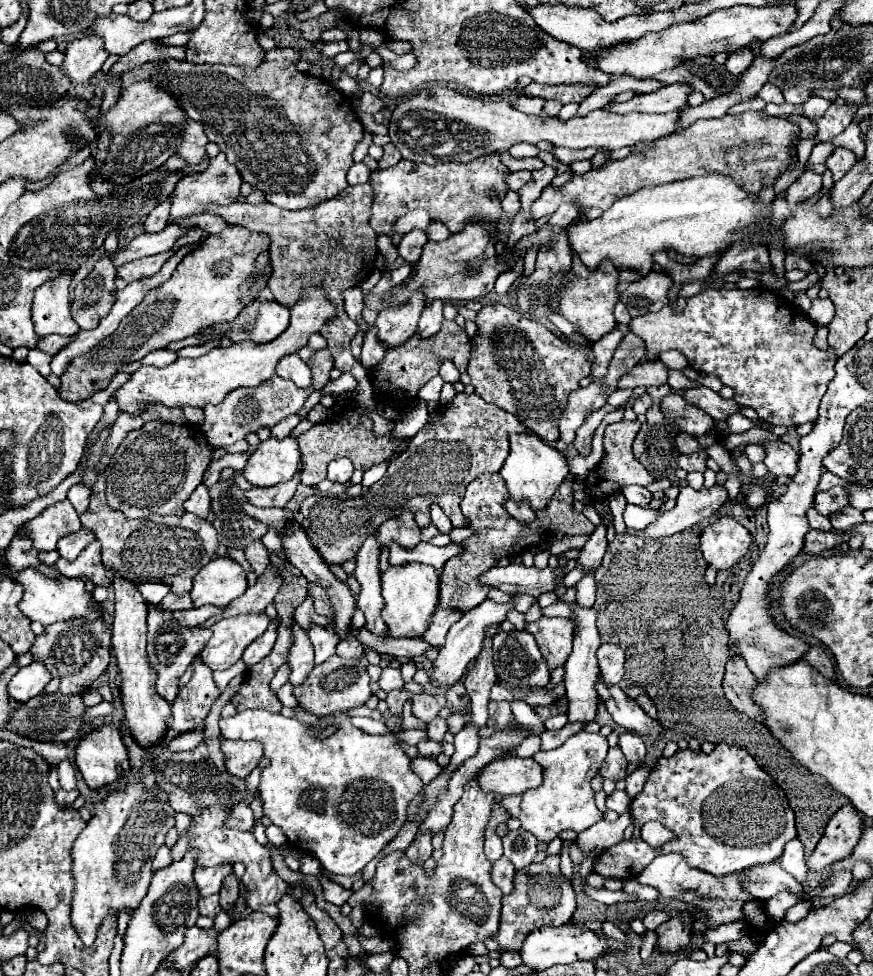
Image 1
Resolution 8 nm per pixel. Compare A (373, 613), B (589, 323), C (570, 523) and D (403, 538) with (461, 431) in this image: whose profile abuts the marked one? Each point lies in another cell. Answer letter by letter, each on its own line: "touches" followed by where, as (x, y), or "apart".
A: touches (362, 543)
B: apart
C: touches (464, 493)
D: touches (398, 515)

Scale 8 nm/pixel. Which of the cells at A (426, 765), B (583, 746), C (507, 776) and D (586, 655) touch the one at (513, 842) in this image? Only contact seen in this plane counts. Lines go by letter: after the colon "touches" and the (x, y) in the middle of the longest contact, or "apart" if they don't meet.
A: apart
B: touches (530, 832)
C: apart
D: apart

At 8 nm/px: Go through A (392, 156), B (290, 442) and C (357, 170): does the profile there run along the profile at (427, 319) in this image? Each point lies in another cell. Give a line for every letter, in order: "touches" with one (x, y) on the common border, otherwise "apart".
A: apart
B: apart
C: apart

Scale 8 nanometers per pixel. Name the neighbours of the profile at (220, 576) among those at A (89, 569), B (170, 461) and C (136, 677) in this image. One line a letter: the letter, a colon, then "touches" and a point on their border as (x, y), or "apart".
A: apart
B: apart
C: apart

